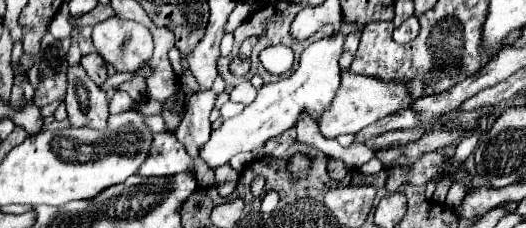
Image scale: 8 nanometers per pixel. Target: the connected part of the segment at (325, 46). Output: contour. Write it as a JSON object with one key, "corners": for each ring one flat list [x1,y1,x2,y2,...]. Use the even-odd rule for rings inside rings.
{"corners":[[333,32,331,36,313,42,301,54,299,68,291,76,263,84,257,92,257,98,249,106,245,106,241,114,225,120,217,130,211,132,209,142,199,148,199,158,205,160,211,170,217,170,219,166,227,164,235,154,255,152,263,148,269,138,293,128,303,110,317,118,331,104,339,90,339,56,343,54,343,42,345,36,341,32]]}

